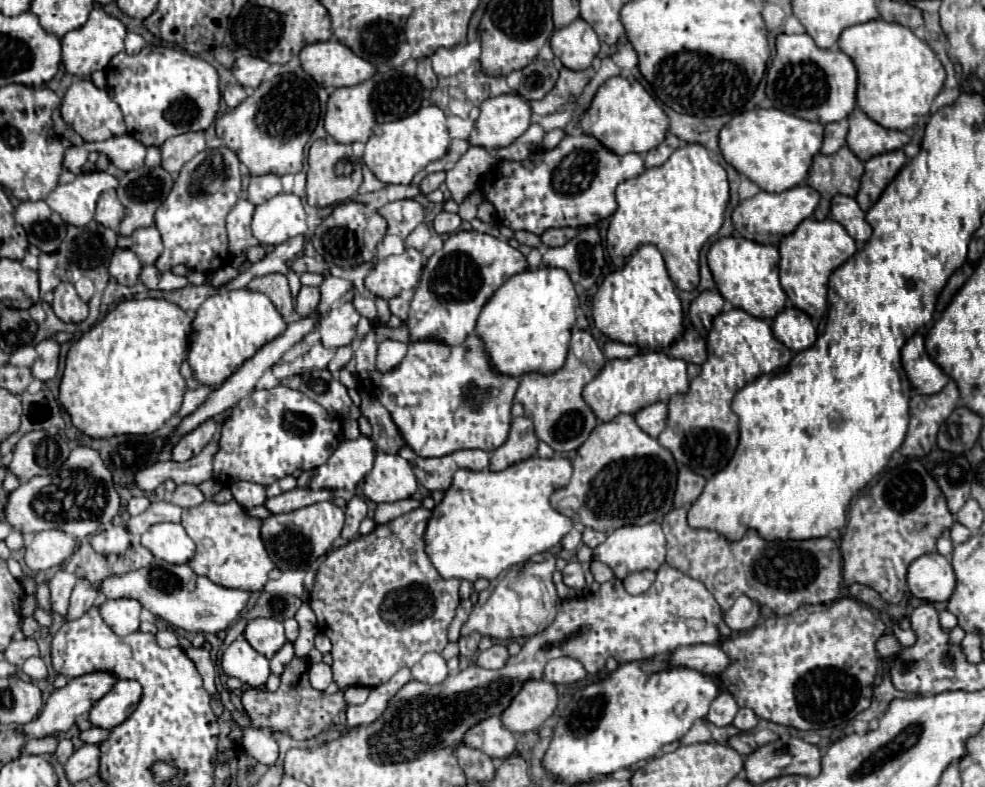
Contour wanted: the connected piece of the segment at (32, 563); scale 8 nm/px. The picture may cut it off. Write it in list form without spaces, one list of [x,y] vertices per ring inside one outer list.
[[[49,529],[35,533],[27,541],[25,549],[25,563],[33,573],[37,573],[61,567],[73,555],[75,539],[61,529]]]

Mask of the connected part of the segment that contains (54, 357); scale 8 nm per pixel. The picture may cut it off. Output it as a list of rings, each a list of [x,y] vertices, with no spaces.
[[[45,339],[41,343],[35,345],[39,359],[33,363],[31,371],[35,379],[41,381],[51,381],[57,375],[57,367],[59,367],[59,343],[55,339]]]

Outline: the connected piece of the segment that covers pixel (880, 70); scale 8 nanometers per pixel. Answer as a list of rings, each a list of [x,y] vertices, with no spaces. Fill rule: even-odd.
[[[875,19],[875,21],[847,27],[841,33],[837,43],[839,43],[839,49],[853,59],[857,73],[859,73],[857,107],[861,111],[865,111],[873,121],[877,121],[879,125],[883,125],[887,129],[905,131],[905,129],[911,129],[913,125],[917,125],[917,121],[921,117],[929,115],[931,105],[945,83],[945,69],[943,69],[941,61],[937,61],[937,55],[933,53],[933,49],[929,49],[929,45],[925,45],[925,41],[921,41],[911,29],[905,29],[903,25],[897,25],[897,23],[889,23],[885,19]]]

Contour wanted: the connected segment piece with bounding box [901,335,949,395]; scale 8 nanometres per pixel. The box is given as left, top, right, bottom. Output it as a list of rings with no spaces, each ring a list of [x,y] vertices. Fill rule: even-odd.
[[[915,335],[907,341],[907,345],[901,351],[901,359],[911,385],[921,395],[939,393],[947,385],[947,373],[925,353],[923,335]]]

